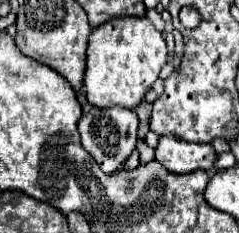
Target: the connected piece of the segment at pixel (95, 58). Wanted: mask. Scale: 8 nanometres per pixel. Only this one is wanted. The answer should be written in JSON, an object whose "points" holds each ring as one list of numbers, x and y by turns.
{"points":[[118,17,100,25,90,33,88,63,86,63,86,99,88,103,104,109,112,105,134,109,158,79,160,69,166,65,168,51,160,31,146,17]]}

